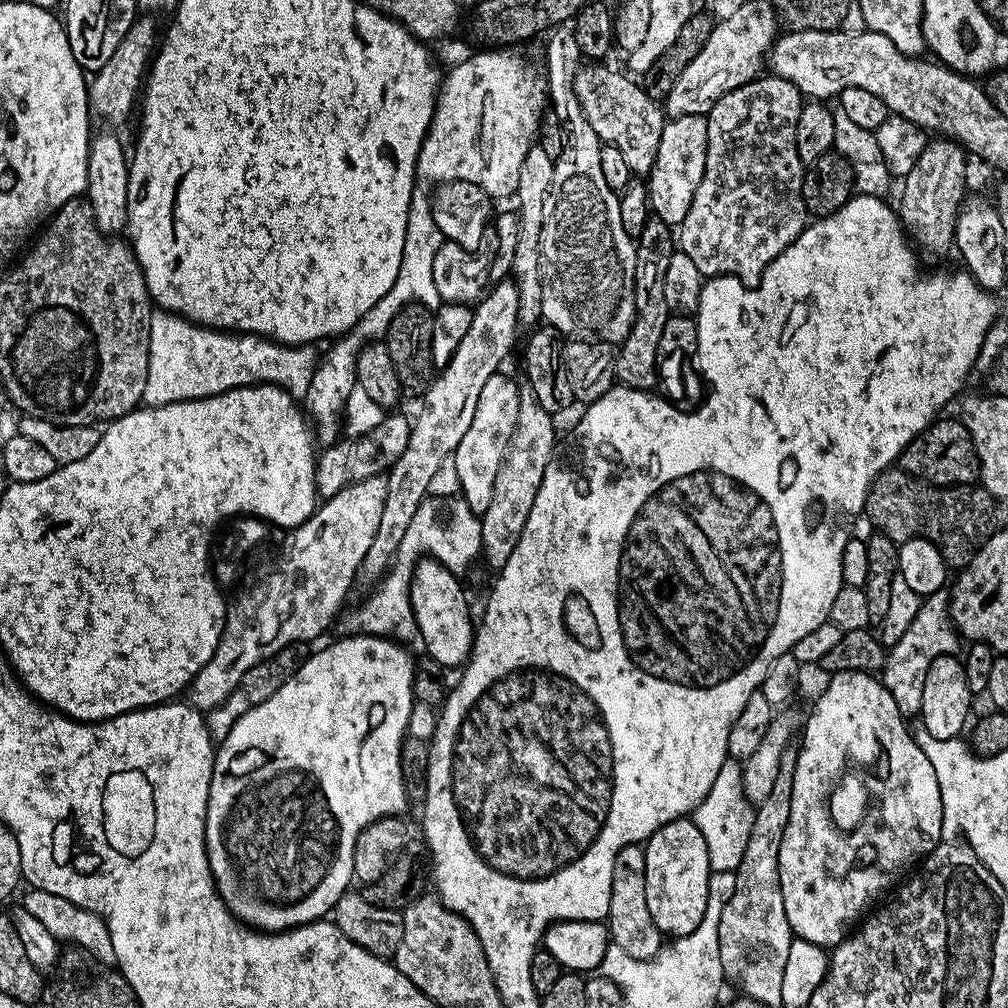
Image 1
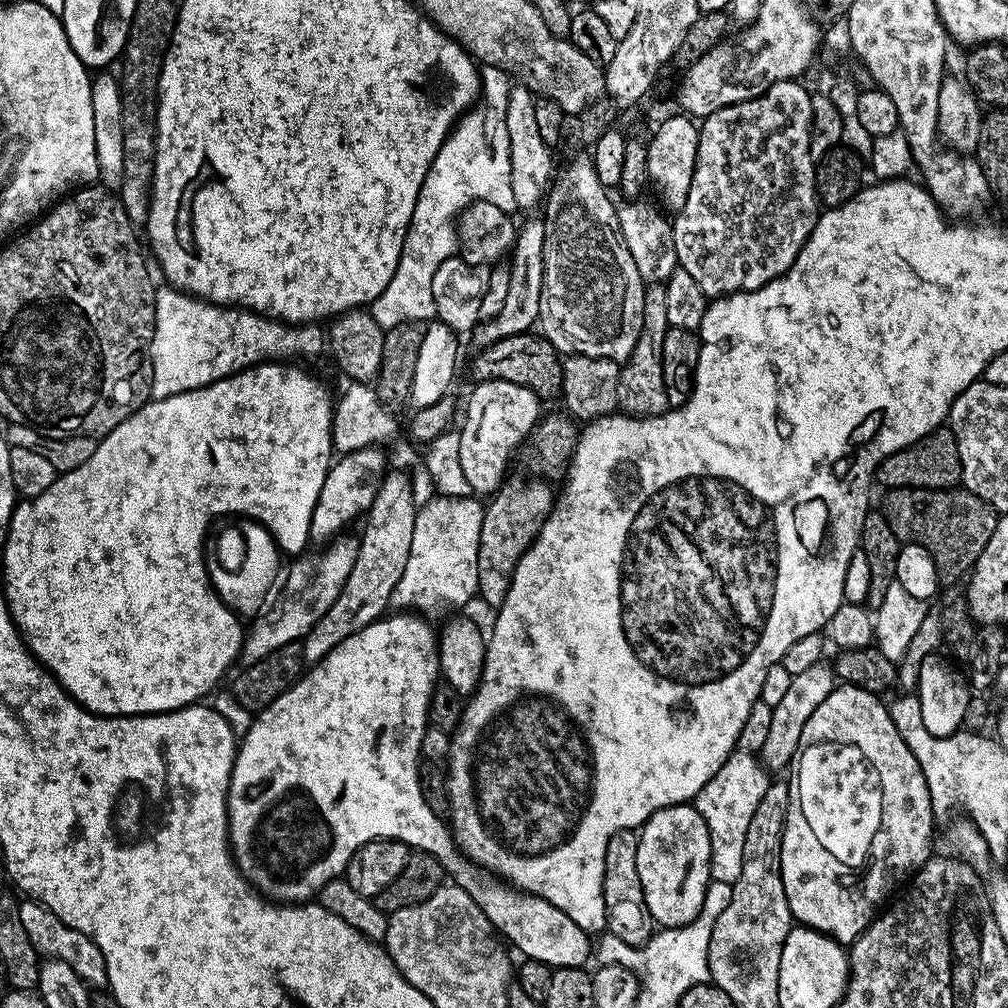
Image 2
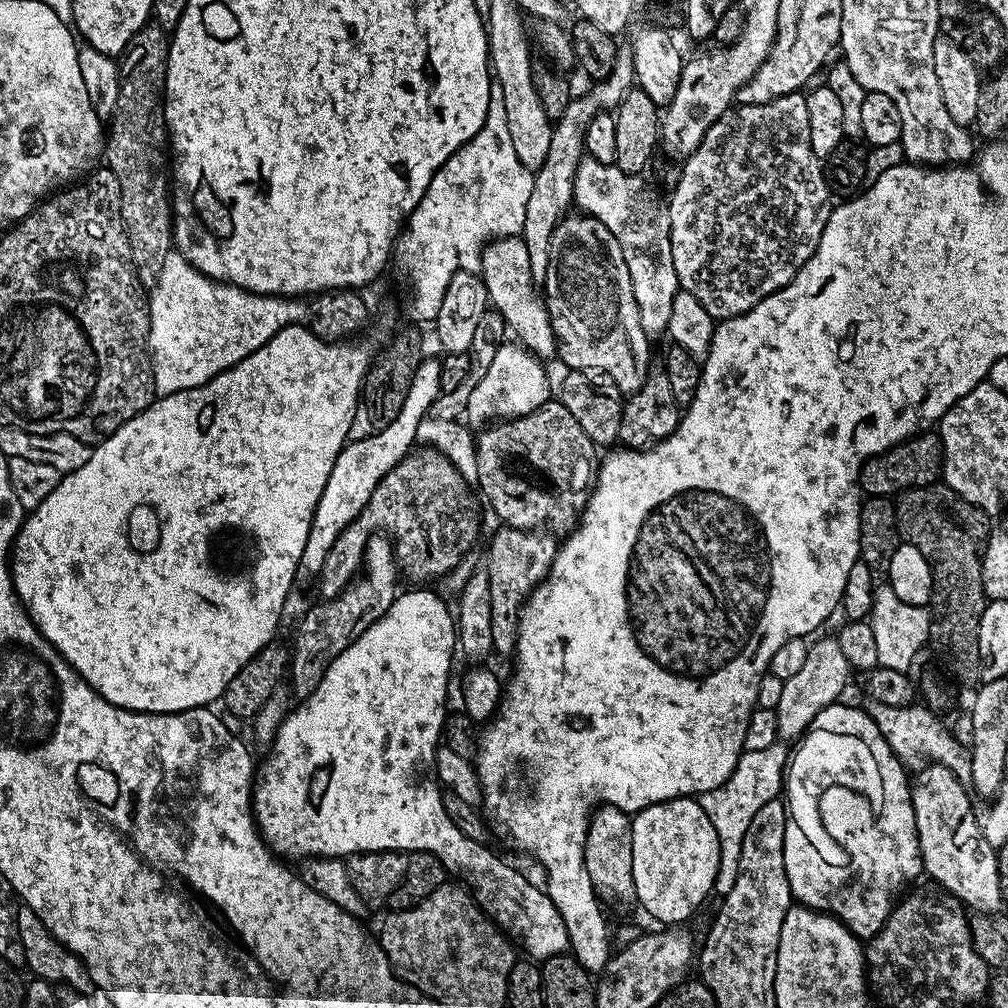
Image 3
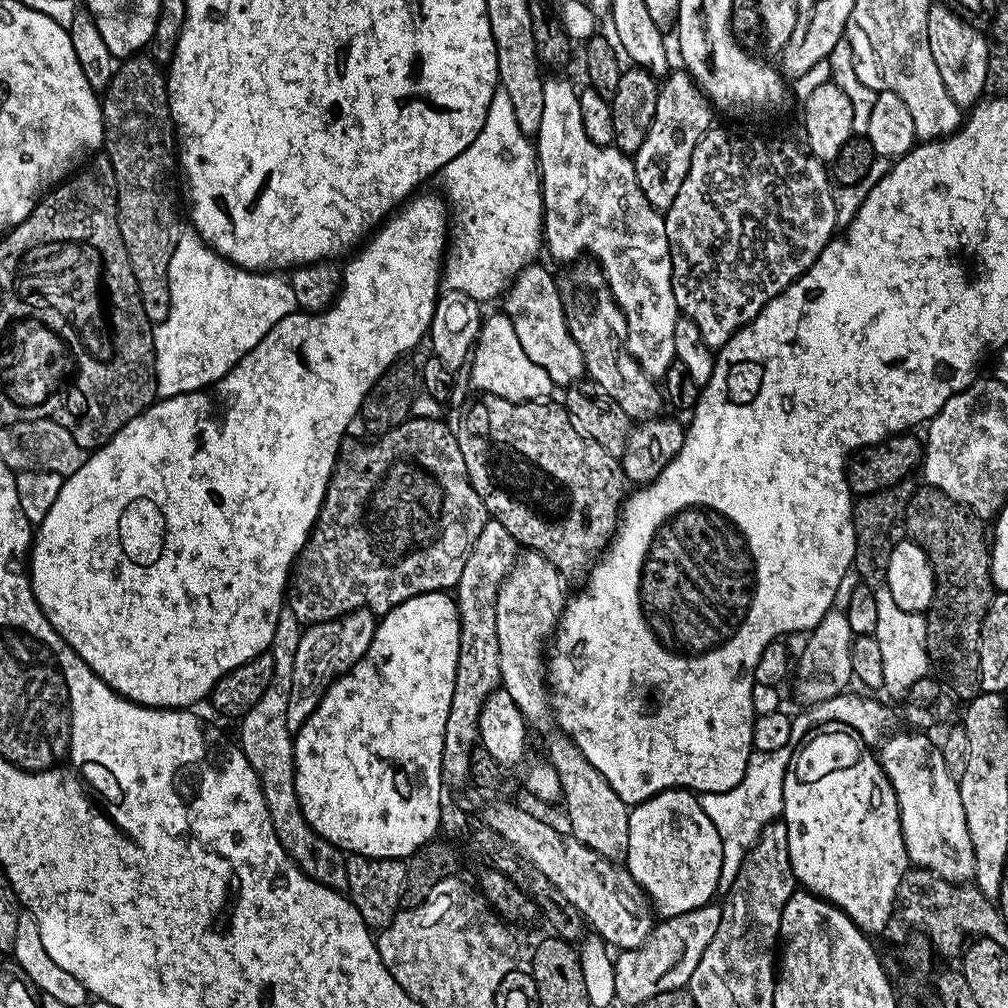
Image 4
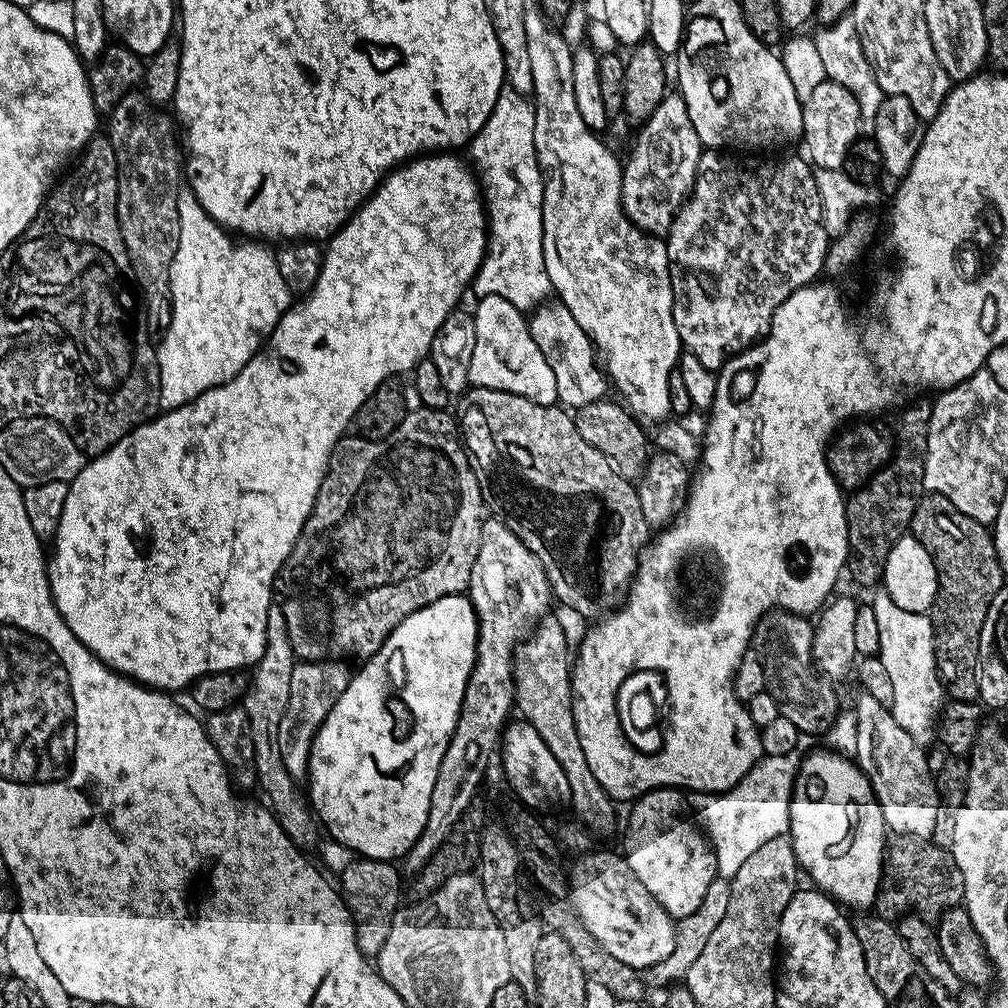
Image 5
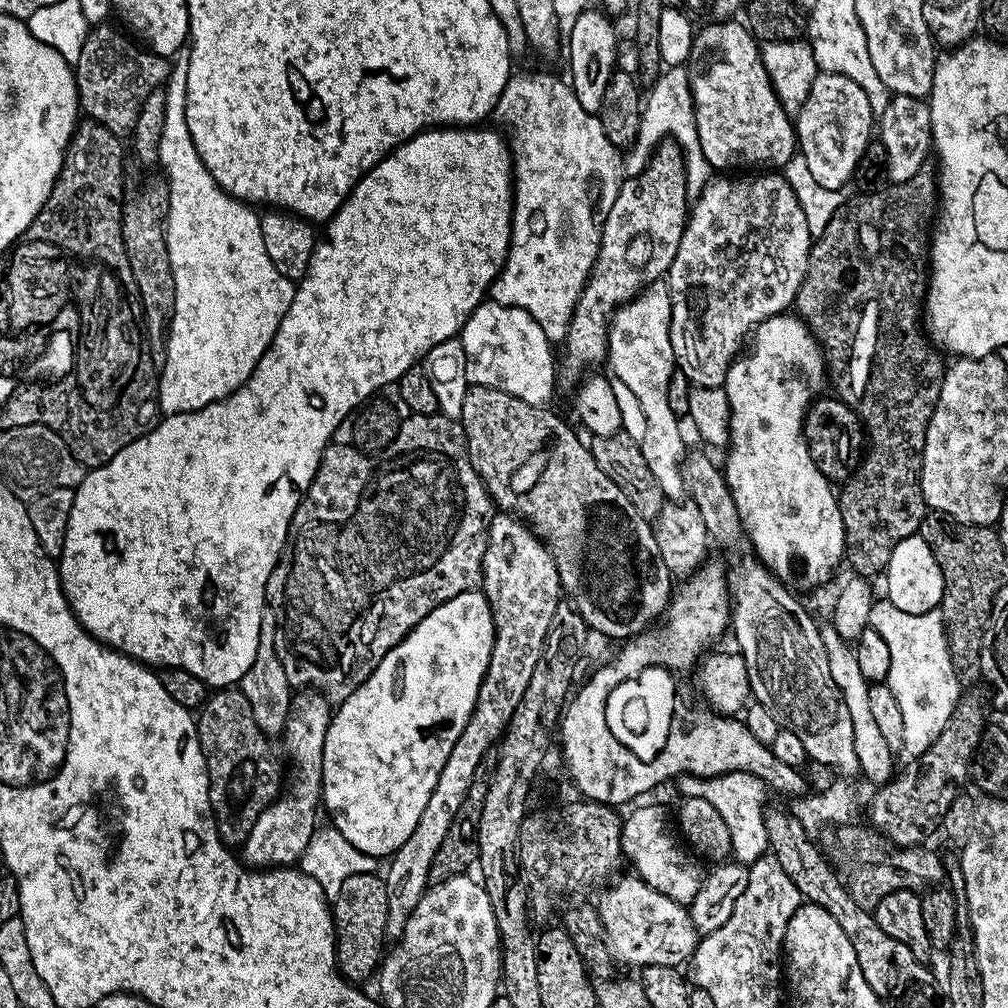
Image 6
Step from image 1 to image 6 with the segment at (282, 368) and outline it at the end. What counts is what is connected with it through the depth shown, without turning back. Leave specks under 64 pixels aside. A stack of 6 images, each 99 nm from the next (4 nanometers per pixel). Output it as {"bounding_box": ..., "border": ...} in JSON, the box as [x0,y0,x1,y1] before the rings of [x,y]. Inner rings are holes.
{"bounding_box":[158,67,296,416],"border":[[[173,67],[166,81],[166,126],[162,130],[158,161],[159,167],[164,167],[163,179],[169,186],[169,212],[164,230],[176,295],[172,327],[158,372],[158,408],[164,416],[202,410],[241,388],[270,346],[296,293],[293,281],[278,274],[274,262],[270,262],[270,254],[266,254],[257,209],[245,201],[233,200],[222,191],[202,158],[198,158],[198,150],[194,150],[184,109],[187,73],[187,67]]]}

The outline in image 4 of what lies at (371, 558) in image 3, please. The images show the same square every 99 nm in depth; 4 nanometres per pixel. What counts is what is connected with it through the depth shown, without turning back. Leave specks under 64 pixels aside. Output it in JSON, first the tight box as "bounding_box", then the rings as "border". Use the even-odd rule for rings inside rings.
{"bounding_box":[286,608,377,734],"border":[[[359,608],[337,620],[309,624],[301,631],[298,650],[294,654],[294,674],[286,706],[286,726],[293,734],[303,726],[306,718],[310,718],[310,714],[314,714],[328,687],[348,673],[366,654],[376,633],[377,623],[377,613],[368,608]]]}

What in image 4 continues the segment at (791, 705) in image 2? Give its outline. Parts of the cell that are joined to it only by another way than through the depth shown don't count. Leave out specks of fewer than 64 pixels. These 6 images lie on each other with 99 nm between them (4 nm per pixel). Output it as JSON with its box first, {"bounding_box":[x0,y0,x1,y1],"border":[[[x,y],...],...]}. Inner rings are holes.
{"bounding_box":[794,610,854,706],"border":[[[833,610],[831,612],[827,612],[827,614],[824,615],[824,617],[822,618],[822,622],[818,622],[818,626],[814,626],[807,633],[806,639],[808,639],[808,641],[805,642],[804,649],[802,649],[800,652],[800,661],[798,661],[797,664],[795,661],[794,664],[794,680],[796,676],[796,696],[798,699],[801,700],[801,705],[804,706],[807,706],[809,704],[817,704],[818,702],[822,702],[823,700],[834,698],[837,694],[845,691],[845,689],[849,687],[847,685],[848,683],[853,683],[854,677],[852,675],[852,667],[850,666],[850,646],[852,645],[854,637],[852,631],[850,630],[850,622],[848,621],[847,611],[840,610],[839,612],[839,610]]]}

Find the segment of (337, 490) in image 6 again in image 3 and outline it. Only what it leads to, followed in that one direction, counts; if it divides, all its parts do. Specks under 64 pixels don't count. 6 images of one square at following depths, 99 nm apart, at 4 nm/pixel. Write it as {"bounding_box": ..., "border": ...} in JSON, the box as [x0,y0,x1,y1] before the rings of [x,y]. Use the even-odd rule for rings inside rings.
{"bounding_box":[318,446,480,597],"border":[[[420,446],[411,451],[378,482],[365,508],[338,534],[337,540],[330,547],[330,552],[326,554],[325,565],[322,566],[318,577],[318,591],[320,590],[321,597],[336,596],[352,583],[364,563],[368,537],[381,530],[387,530],[394,537],[396,559],[403,575],[405,572],[416,580],[428,580],[431,576],[447,577],[452,569],[469,555],[468,551],[471,550],[472,543],[480,532],[480,508],[476,505],[477,493],[475,491],[472,493],[471,490],[473,489],[459,470],[438,449]]]}

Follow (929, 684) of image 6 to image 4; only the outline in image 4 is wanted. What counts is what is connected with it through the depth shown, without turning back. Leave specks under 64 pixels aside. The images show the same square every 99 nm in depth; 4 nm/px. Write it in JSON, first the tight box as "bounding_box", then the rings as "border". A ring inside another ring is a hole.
{"bounding_box":[874,586,929,698],"border":[[[887,586],[875,589],[878,602],[878,626],[874,633],[878,647],[882,650],[883,691],[896,698],[903,697],[919,680],[929,675],[928,658],[928,622],[919,611],[894,602],[894,594],[890,594]]]}

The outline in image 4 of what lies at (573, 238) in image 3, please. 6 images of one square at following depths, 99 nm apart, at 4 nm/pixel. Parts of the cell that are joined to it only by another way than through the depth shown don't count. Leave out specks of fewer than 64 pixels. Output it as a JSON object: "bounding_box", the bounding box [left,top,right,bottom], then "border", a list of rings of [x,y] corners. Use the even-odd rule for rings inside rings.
{"bounding_box":[559,262,666,422],"border":[[[588,262],[584,269],[576,268],[563,277],[559,277],[561,301],[564,303],[565,322],[569,333],[582,350],[584,367],[587,375],[622,410],[626,410],[629,421],[641,422],[649,417],[659,417],[666,400],[661,389],[654,385],[653,377],[646,375],[639,362],[628,349],[628,323],[622,310],[612,298],[612,291],[607,286],[604,273],[595,263]]]}

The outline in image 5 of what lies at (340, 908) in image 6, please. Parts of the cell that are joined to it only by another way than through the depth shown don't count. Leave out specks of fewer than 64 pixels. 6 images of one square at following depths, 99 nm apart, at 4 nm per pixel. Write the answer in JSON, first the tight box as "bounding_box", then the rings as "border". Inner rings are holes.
{"bounding_box":[338,858,402,958],"border":[[[354,858],[338,876],[339,891],[356,924],[358,950],[362,950],[362,954],[369,958],[379,956],[382,946],[386,946],[390,926],[394,922],[396,913],[402,907],[402,901],[400,901],[401,869],[399,867],[396,869],[396,866],[391,860]]]}

